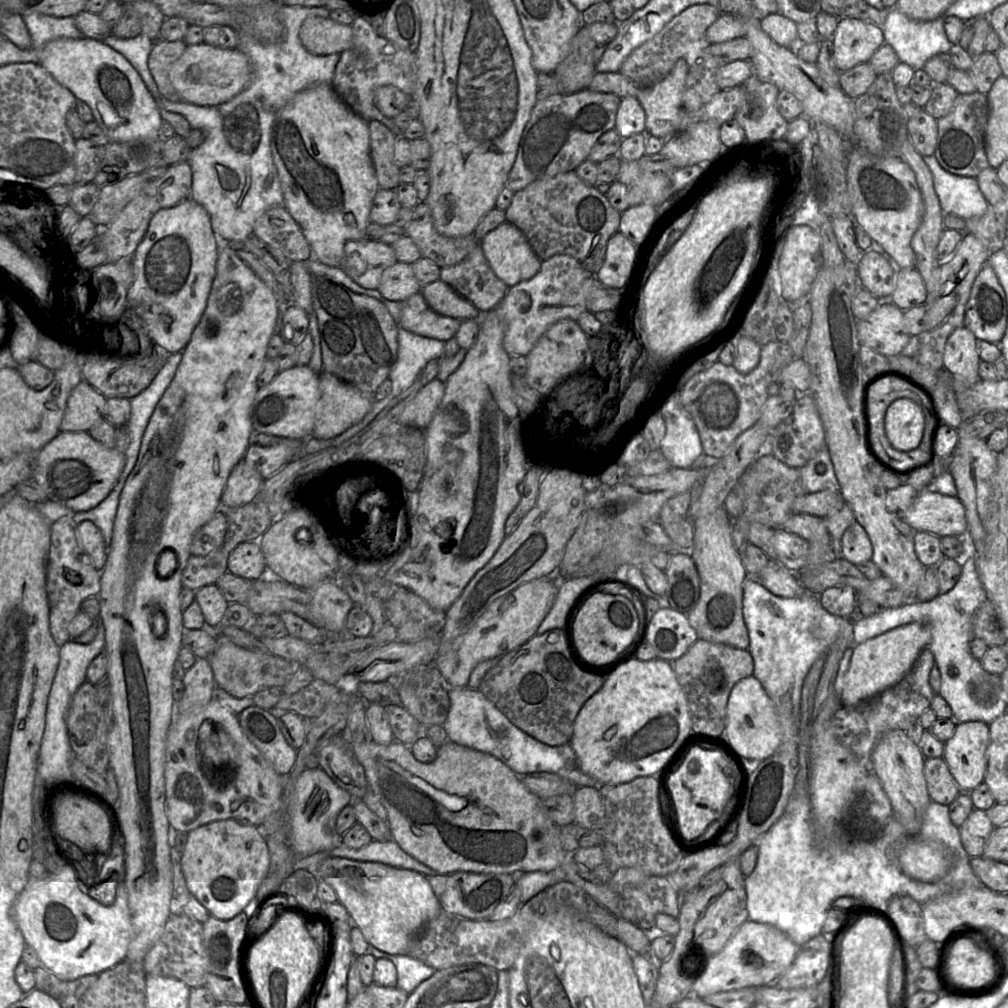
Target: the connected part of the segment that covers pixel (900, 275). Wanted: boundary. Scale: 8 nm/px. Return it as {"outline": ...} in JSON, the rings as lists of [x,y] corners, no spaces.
{"outline":[[[915,267],[898,269],[891,302],[904,311],[925,304],[926,298],[926,286],[919,271]]]}

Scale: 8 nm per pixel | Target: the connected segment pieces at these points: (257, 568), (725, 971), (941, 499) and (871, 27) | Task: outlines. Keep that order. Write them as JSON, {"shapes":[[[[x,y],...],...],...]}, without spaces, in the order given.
{"shapes":[[[[258,541],[238,544],[227,561],[228,572],[244,579],[256,581],[266,575],[267,566]]],[[[748,919],[718,953],[708,958],[702,973],[693,983],[691,994],[706,997],[717,992],[774,984],[791,966],[799,947],[777,927]]],[[[929,490],[919,491],[902,519],[916,532],[962,537],[968,532],[965,508],[958,497]]],[[[840,18],[832,37],[835,66],[843,72],[861,63],[868,63],[872,55],[885,43],[881,27],[855,18]]]]}

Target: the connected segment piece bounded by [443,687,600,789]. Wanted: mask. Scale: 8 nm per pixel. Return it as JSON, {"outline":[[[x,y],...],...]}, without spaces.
{"outline":[[[450,688],[448,697],[450,708],[443,727],[450,741],[494,756],[516,775],[554,773],[577,786],[598,789],[600,783],[580,770],[576,754],[569,743],[549,746],[536,740],[512,724],[479,689]]]}

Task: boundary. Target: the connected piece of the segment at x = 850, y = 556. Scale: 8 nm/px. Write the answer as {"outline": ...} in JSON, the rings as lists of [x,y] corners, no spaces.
{"outline":[[[854,521],[841,539],[841,557],[858,566],[871,560],[873,546],[865,529]]]}

